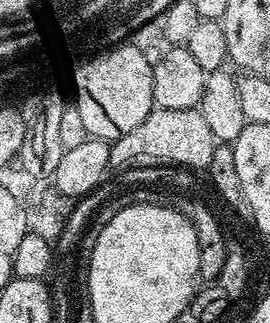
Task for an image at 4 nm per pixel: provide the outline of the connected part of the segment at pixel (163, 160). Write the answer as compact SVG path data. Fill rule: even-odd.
M155 107L128 135L116 139L110 146L110 168L123 171L134 168L164 168L181 166L183 170L205 170L212 163L216 146L212 131L205 121L201 108L168 111Z

